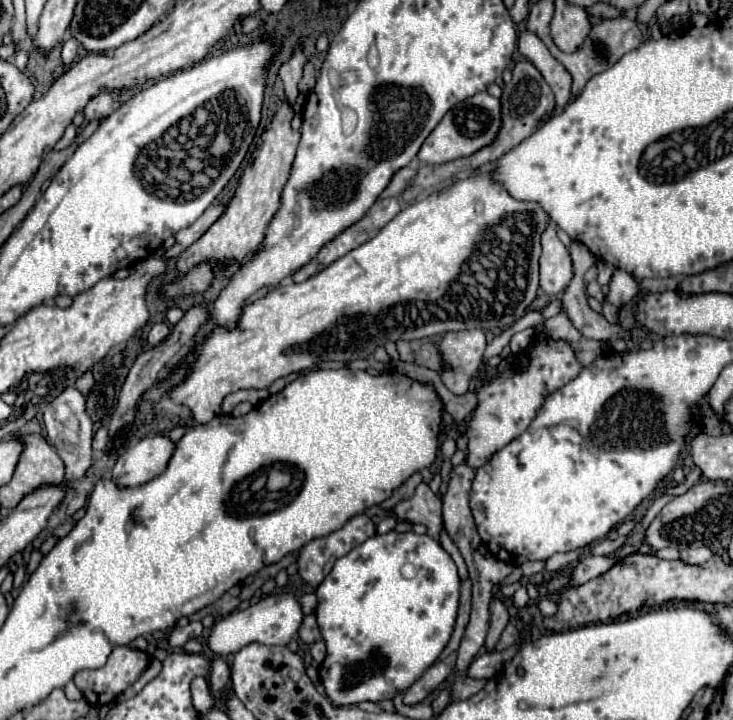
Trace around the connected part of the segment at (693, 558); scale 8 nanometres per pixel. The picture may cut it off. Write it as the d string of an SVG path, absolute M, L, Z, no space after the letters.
M706 546L680 550L680 560L686 564L704 564L708 558L712 558L712 552Z

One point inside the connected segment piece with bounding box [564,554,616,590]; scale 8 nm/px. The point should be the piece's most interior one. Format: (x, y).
(589, 567)

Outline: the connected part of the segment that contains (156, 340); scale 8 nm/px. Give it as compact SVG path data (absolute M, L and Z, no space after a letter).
M158 322L158 324L152 326L152 330L150 330L150 334L148 334L148 344L150 344L150 346L158 346L160 342L166 340L168 334L170 334L168 326L166 326L164 322Z

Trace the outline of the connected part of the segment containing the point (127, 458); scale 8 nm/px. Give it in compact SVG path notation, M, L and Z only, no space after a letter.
M146 436L136 444L128 446L118 458L112 468L112 480L120 488L140 486L156 478L168 464L174 452L174 442L164 436Z

